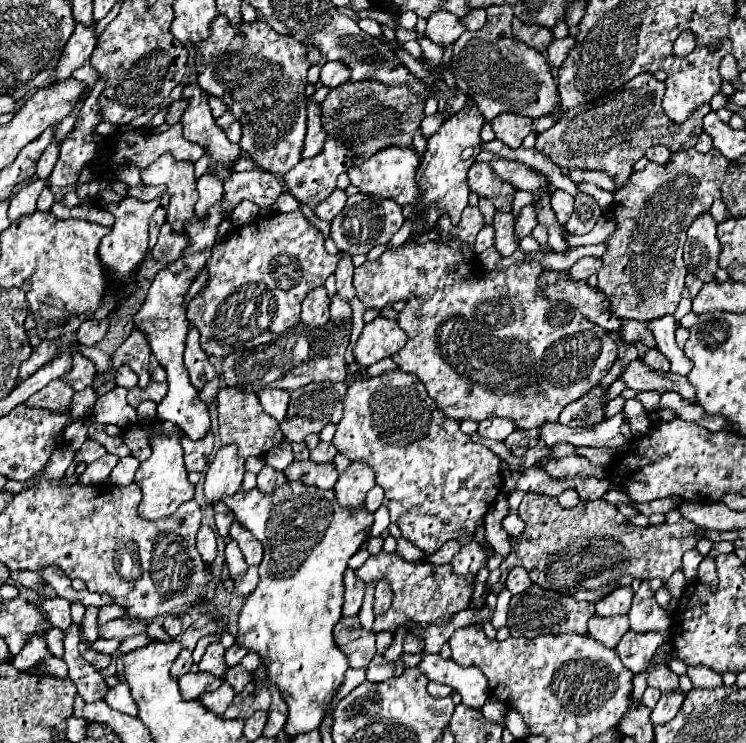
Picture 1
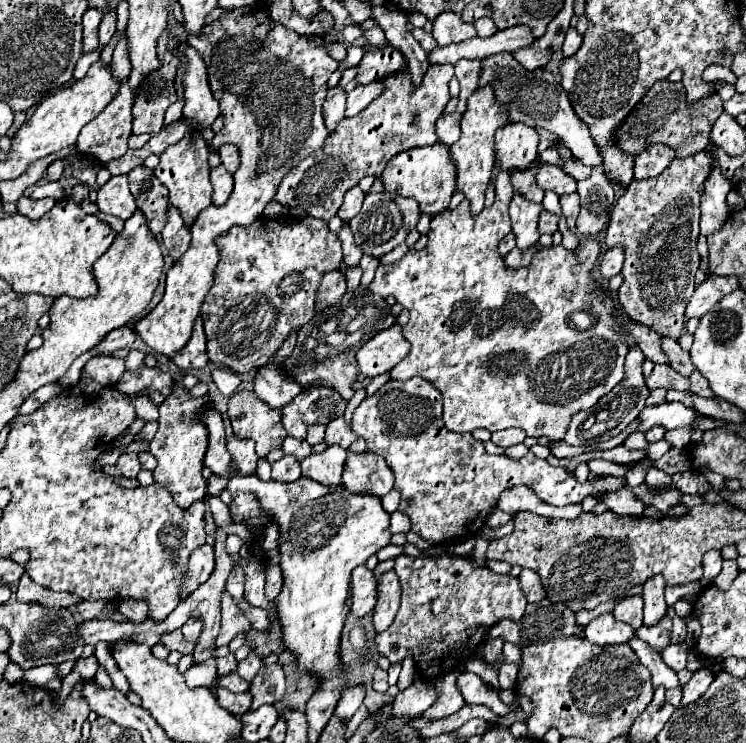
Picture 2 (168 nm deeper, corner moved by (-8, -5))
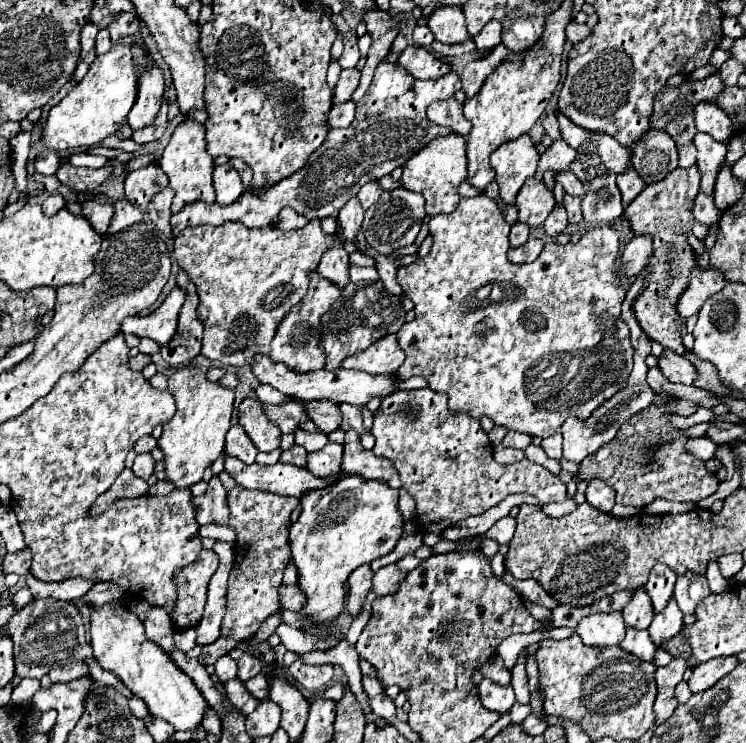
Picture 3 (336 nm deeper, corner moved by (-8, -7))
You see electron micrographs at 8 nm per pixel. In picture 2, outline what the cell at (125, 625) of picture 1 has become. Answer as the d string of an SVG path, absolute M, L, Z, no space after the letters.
M176 629L172 633L164 633L164 637L160 639L162 645L166 645L170 651L180 651L182 655L184 653L192 653L194 649L194 643L188 643L184 637L182 637L182 631Z

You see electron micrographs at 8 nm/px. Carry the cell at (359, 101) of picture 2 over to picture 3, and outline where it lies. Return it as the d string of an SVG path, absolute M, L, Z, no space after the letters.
M334 103L330 113L328 113L328 127L338 129L338 127L348 127L354 121L354 103Z

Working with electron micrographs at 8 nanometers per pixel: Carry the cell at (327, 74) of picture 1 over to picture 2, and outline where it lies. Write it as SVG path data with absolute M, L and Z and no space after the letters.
M386 47L384 51L368 51L362 61L356 65L356 77L354 81L358 85L366 85L376 81L378 77L384 77L384 73L396 73L400 67L404 67L406 61L402 53L394 47Z

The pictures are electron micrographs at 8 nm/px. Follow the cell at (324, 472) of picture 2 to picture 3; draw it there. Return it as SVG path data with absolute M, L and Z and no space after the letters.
M328 443L320 451L308 453L306 469L316 477L328 477L340 469L340 459L342 459L342 445L340 443Z

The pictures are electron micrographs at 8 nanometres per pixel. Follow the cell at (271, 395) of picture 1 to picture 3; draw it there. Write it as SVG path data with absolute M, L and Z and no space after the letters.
M316 271L310 275L310 287L308 293L304 295L304 299L292 307L292 311L288 311L288 315L284 315L284 319L280 321L280 327L276 329L276 335L272 339L272 351L270 357L274 361L286 363L290 369L294 371L316 371L320 367L324 367L326 359L324 359L324 351L320 351L320 317L332 307L332 303L336 301L336 297L340 297L342 289L336 287L336 283L330 283L328 279L320 277Z

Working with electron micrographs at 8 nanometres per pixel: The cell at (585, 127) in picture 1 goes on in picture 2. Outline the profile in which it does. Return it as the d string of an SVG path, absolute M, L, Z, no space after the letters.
M666 79L656 81L656 85L652 85L652 89L648 89L648 93L636 103L636 109L632 109L632 113L624 119L624 125L620 125L616 133L616 145L620 145L624 153L636 157L650 145L664 143L676 151L676 157L688 157L708 147L712 125L722 111L722 99L718 97L718 93L708 95L688 107L682 83L672 83Z

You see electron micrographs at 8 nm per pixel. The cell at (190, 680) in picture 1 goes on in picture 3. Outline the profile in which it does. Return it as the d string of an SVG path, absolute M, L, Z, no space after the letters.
M264 673L248 679L244 685L246 685L246 689L248 689L256 699L260 699L260 701L264 701L264 699L268 697L268 679L266 679Z

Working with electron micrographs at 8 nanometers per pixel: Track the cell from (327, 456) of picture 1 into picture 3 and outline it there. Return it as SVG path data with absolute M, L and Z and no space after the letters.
M340 403L340 409L342 409L342 425L340 429L342 431L348 431L348 429L356 429L356 431L364 431L364 425L362 425L362 407L356 407L356 405L350 405L350 403Z

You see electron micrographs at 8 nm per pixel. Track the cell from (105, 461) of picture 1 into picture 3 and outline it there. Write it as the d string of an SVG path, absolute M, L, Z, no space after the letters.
M142 453L142 455L136 455L132 471L134 471L138 477L142 477L144 481L148 481L148 477L154 473L154 465L156 465L156 461L154 461L152 453Z

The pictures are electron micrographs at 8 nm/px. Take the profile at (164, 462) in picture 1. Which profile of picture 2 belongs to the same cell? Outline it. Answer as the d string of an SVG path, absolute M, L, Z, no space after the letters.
M178 381L174 385L172 395L168 395L164 403L158 407L160 427L154 439L150 441L150 453L158 461L158 467L152 471L154 483L168 489L176 505L180 505L180 509L188 509L188 505L192 505L194 501L200 501L206 495L206 481L202 477L202 467L204 467L204 451L208 445L208 431L202 423L198 421L194 423L194 415L208 403L210 403L208 395L190 399L188 389L184 389L182 383Z

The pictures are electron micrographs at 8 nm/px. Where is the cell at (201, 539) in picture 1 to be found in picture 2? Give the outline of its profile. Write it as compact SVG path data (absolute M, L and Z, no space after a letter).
M202 545L190 555L188 573L186 573L180 597L186 599L198 585L202 585L210 577L212 571L214 571L214 549L212 545Z

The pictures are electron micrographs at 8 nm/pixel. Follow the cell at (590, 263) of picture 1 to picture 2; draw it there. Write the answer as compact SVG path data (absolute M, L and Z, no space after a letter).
M620 247L608 249L608 251L600 257L600 265L598 265L600 277L608 281L610 277L618 275L618 273L622 271L622 263L624 263L624 251L622 251Z

